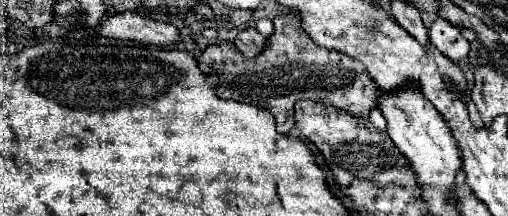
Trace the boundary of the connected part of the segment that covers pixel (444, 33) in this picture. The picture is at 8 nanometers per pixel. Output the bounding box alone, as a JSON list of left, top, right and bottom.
[429,19,469,61]

